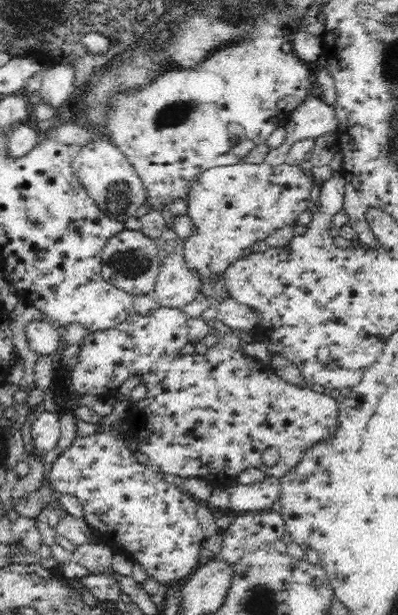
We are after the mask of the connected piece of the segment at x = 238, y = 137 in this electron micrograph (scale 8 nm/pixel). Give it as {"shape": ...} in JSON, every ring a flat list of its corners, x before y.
{"shape":[[241,42,235,45,228,45,218,49,214,56,206,57,206,60,196,65,196,68,182,69,172,67,171,69,164,69,163,73,160,73,160,76,152,81,150,86,146,86,142,90,136,90,136,92,122,92,122,94,114,96,112,106,108,110,108,125,105,126,103,132,108,135,111,142,127,157,130,164,137,170,144,189,146,189,147,208,169,214,169,208,172,204,176,204,176,200,187,200,189,186,204,170,242,162,259,145,266,145,267,139,274,130,288,124,292,112,298,106,304,104,306,99,310,98,312,94,315,94,316,88,313,86,313,80,311,80,313,74,314,72,309,62,302,61,296,55,292,56,292,54,284,54,284,52,266,52,262,48,256,48,252,42,250,44,248,42]]}

